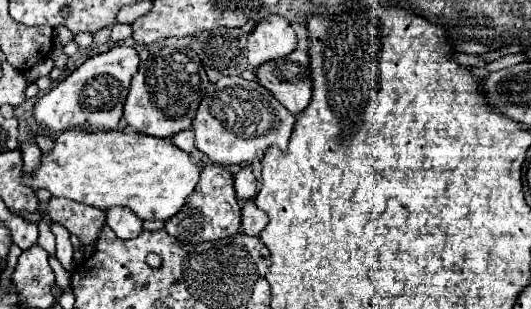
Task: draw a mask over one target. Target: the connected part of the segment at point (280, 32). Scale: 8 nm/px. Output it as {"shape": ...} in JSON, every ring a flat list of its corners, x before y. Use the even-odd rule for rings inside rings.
{"shape":[[270,16,248,34,246,50,248,70,244,70,242,76,246,80,256,80,256,70,262,64,288,56,296,50,296,34,288,20,282,16]]}

